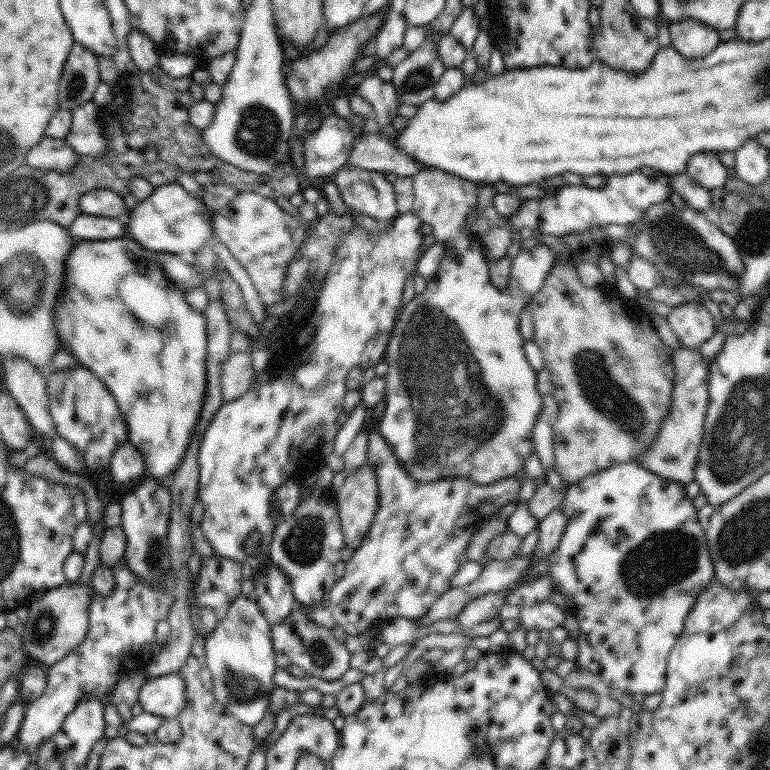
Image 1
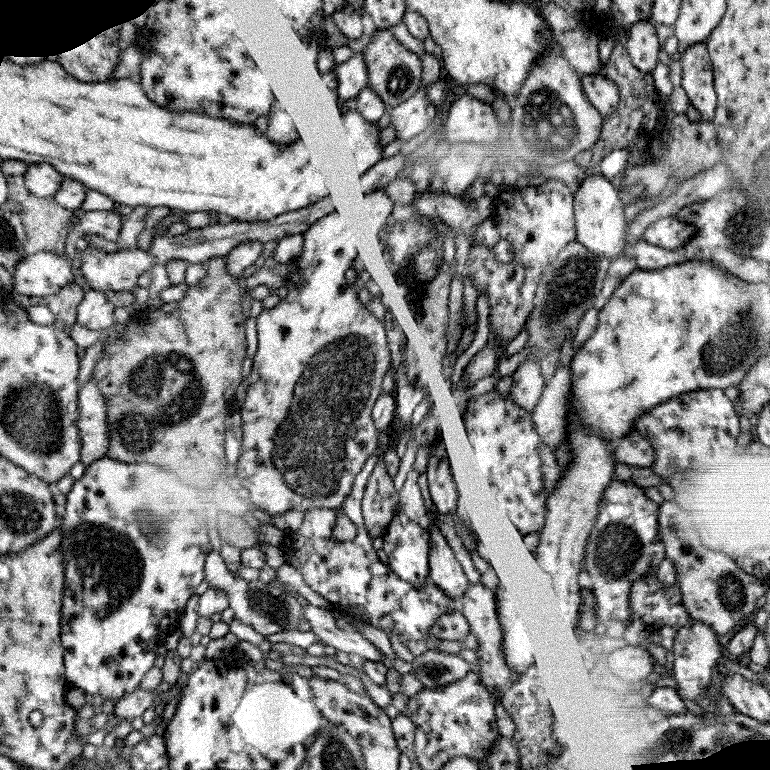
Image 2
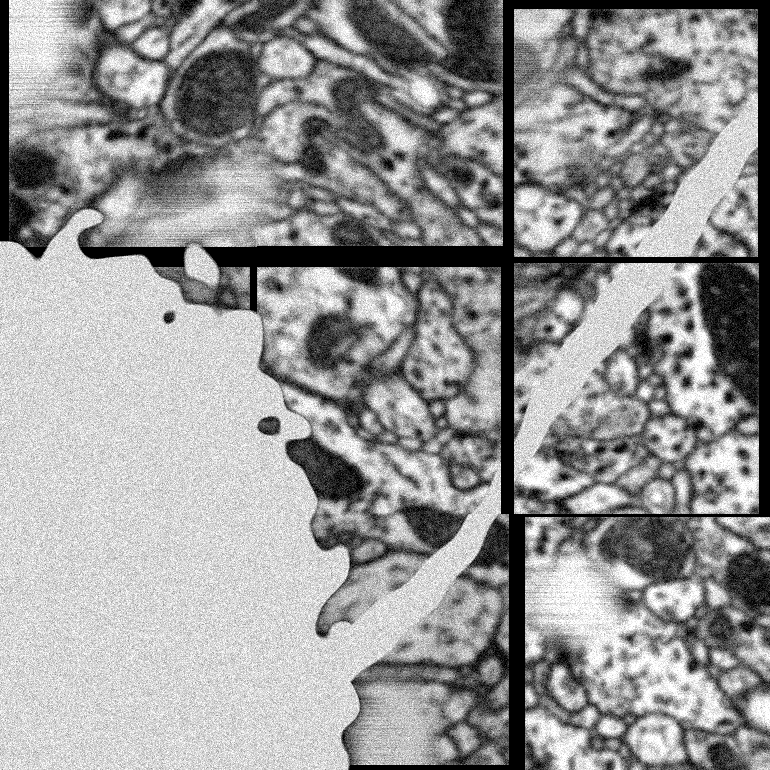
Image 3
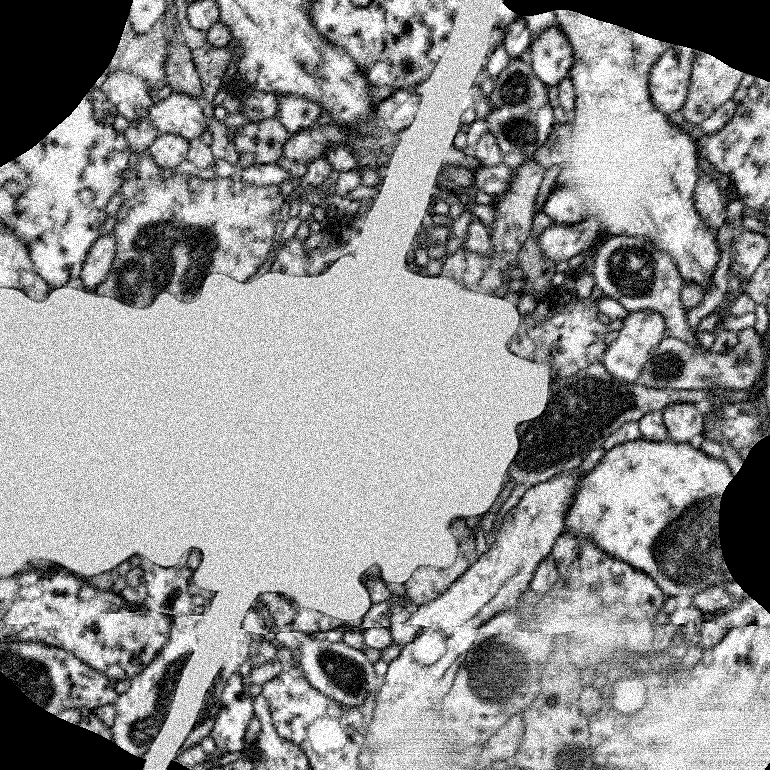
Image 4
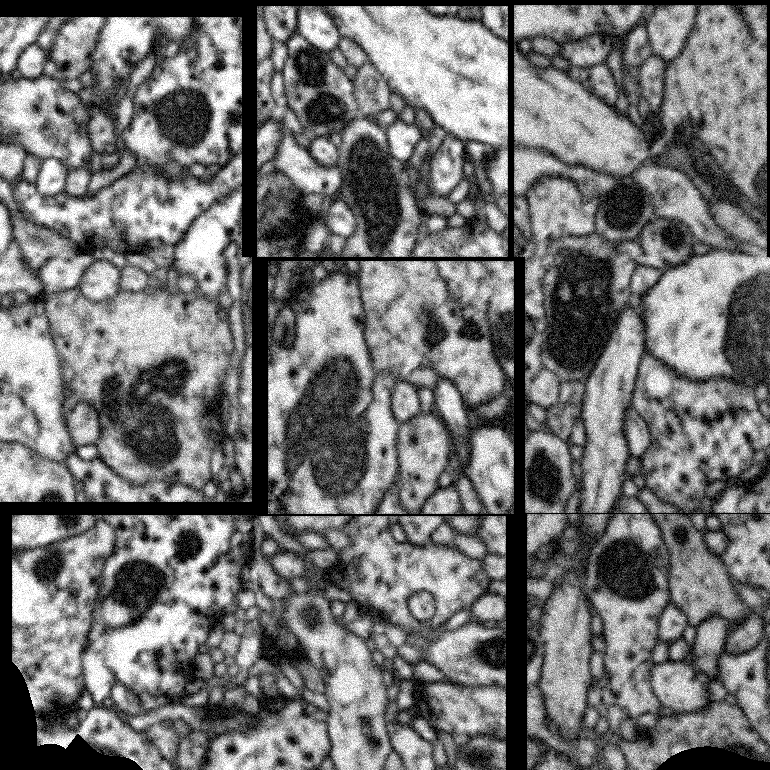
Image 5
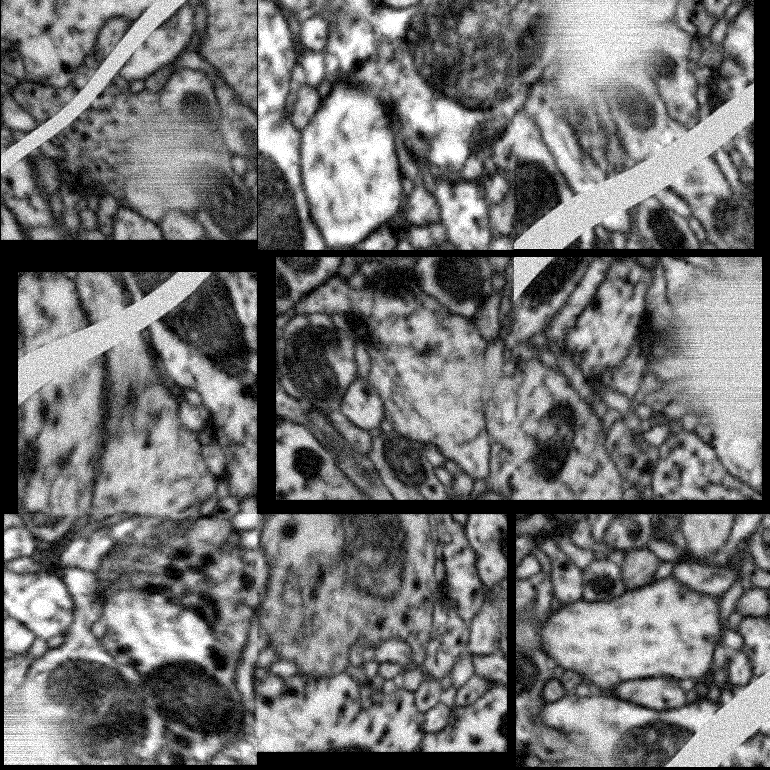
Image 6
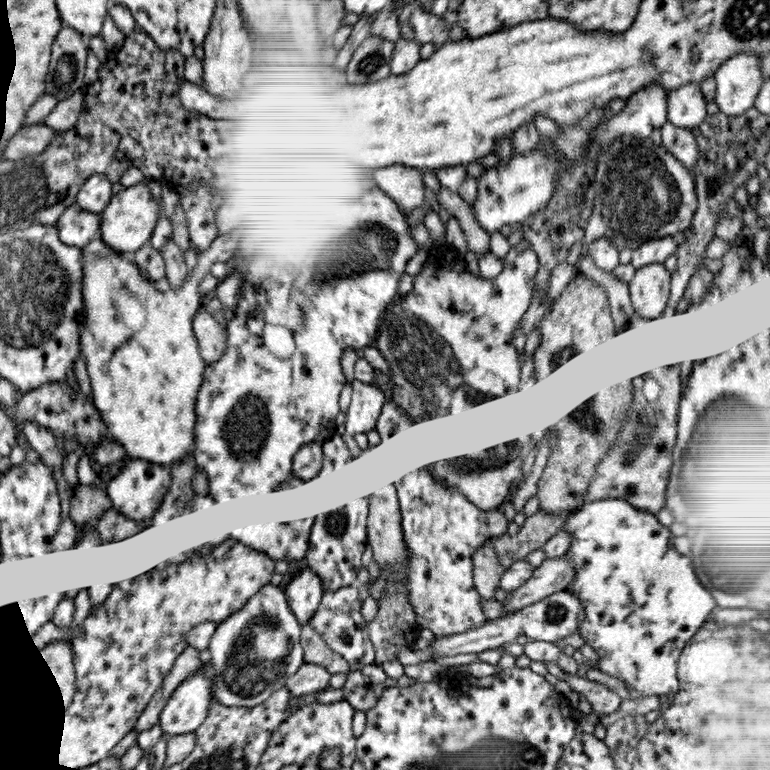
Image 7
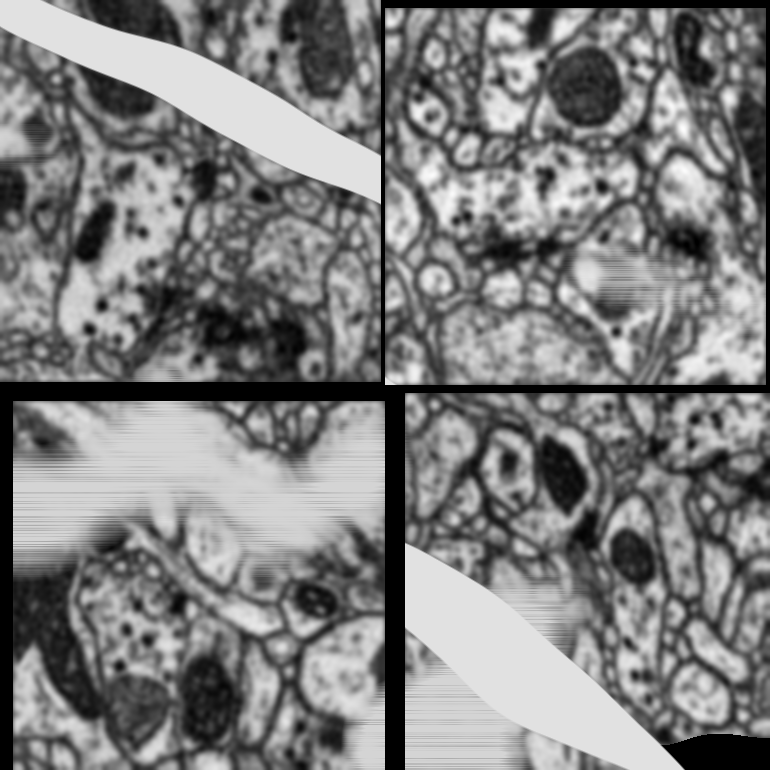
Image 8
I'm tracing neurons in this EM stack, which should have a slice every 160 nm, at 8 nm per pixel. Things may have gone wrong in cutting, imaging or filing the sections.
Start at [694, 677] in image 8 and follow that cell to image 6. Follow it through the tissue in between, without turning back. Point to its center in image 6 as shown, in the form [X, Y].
[364, 404]

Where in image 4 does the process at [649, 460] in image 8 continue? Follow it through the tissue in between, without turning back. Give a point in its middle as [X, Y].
[553, 748]

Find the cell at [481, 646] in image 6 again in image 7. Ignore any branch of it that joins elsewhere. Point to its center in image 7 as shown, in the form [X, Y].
[304, 591]

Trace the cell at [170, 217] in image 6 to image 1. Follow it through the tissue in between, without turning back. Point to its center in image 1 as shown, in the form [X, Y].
[101, 228]

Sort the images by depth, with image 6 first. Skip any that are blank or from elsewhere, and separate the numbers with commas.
6, 3, 7, 1, 2, 4, 5, 8

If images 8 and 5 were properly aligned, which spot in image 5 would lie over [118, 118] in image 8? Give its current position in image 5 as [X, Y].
[142, 485]

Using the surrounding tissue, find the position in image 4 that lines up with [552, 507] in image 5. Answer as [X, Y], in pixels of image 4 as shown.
[432, 582]

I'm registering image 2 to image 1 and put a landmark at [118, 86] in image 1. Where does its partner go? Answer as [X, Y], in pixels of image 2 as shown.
[667, 86]

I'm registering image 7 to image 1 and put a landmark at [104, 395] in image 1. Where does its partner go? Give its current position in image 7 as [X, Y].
[91, 394]

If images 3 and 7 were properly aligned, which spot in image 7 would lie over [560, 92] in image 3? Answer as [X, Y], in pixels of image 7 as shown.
[702, 615]

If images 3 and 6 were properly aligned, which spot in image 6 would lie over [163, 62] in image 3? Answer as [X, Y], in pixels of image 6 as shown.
[32, 647]

